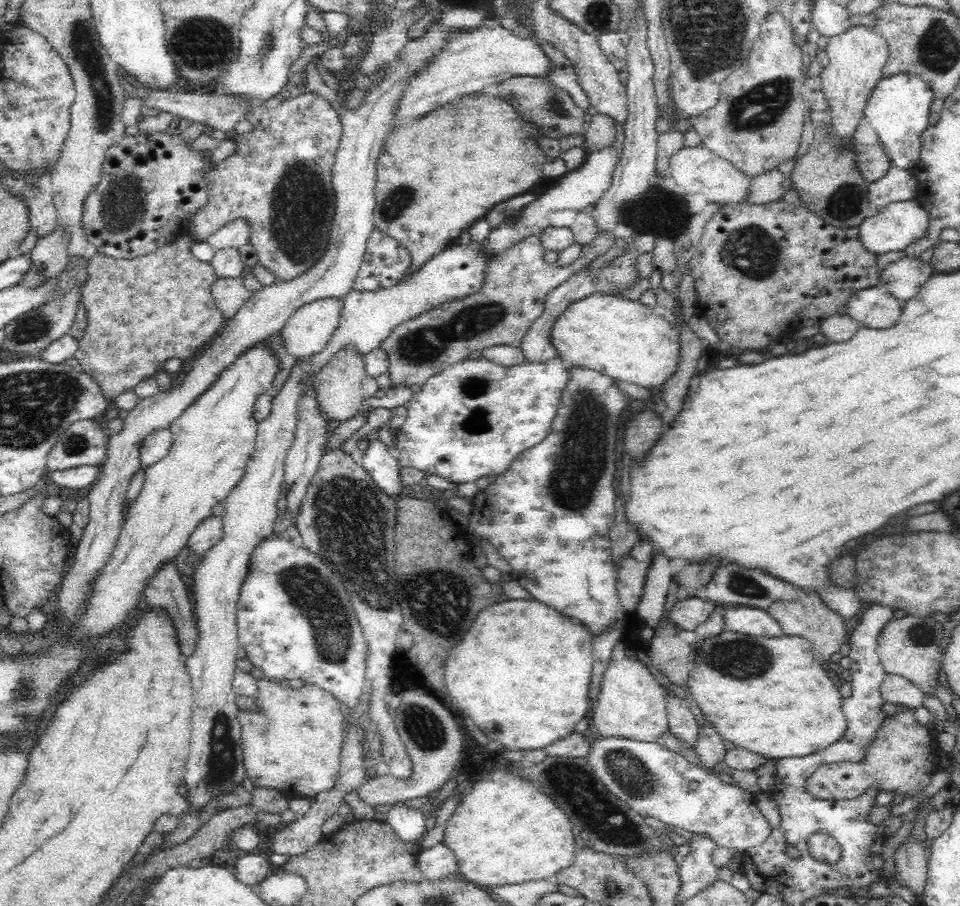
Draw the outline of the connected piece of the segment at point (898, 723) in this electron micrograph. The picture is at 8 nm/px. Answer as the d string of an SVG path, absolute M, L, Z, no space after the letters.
M901 706L901 712L888 717L881 732L872 743L864 762L838 762L819 766L804 784L804 793L810 795L814 802L834 802L852 800L854 796L866 792L872 785L881 791L889 791L913 797L916 792L924 790L938 767L931 764L931 754L940 752L936 737L932 737L927 727L916 726L912 708Z

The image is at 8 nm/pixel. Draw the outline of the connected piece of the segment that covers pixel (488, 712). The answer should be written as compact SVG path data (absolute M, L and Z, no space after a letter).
M507 599L506 601L492 604L480 612L479 616L476 616L476 622L468 628L466 636L448 653L448 659L445 661L445 686L448 690L448 695L455 700L458 712L466 714L469 722L478 726L488 736L489 742L494 742L494 740L500 742L507 750L535 751L544 749L550 744L566 738L569 734L573 734L578 722L582 718L589 716L590 682L592 682L594 665L592 637L592 634L582 624L574 623L572 618L536 599Z

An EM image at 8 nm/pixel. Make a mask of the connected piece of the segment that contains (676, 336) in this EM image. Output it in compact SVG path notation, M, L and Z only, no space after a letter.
M592 293L572 304L556 320L552 343L558 358L566 364L591 368L617 381L631 382L648 390L666 384L680 364L680 333L674 324L664 320L660 312L621 297Z

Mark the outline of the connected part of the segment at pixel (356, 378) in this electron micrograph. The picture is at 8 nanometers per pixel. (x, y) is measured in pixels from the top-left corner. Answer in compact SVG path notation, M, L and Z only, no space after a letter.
M345 345L317 372L314 383L322 412L332 424L354 418L365 400L362 393L362 380L366 376L365 362L356 345Z

